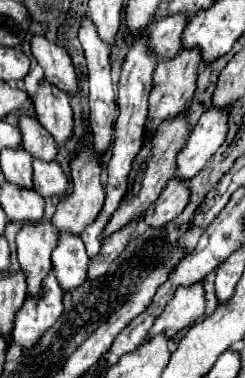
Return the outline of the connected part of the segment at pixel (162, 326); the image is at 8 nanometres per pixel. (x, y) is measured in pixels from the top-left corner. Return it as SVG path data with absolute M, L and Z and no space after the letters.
M194 282L192 286L178 286L164 312L156 318L156 326L152 326L150 336L164 332L166 336L172 338L182 328L188 328L190 324L200 320L204 316L204 310L206 292L202 282Z

